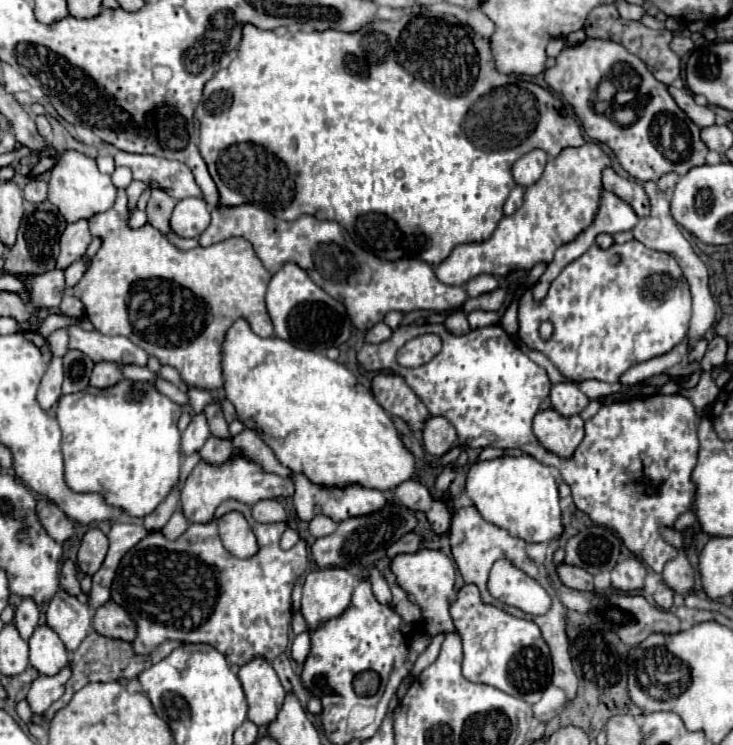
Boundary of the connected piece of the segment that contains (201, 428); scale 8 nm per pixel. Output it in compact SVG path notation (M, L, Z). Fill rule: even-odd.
M197 413L193 417L193 421L189 423L189 427L183 431L183 441L181 441L183 455L199 451L203 447L203 443L207 441L209 435L211 435L211 431L209 431L209 423L207 423L205 415Z

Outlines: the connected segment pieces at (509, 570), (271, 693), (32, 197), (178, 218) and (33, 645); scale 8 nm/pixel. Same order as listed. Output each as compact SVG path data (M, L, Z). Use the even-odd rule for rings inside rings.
M499 559L489 575L489 593L505 605L513 605L531 615L543 615L551 607L551 597L535 579L507 559Z
M255 657L251 663L243 665L237 675L249 703L247 719L259 727L267 727L273 723L273 719L277 719L277 711L281 709L281 703L285 703L287 695L277 673L273 671L271 663Z
M31 179L27 185L25 185L25 199L29 201L29 203L41 203L41 201L45 201L47 199L47 195L49 195L49 185L45 183L45 181L41 181L41 179Z
M201 197L181 199L171 215L171 229L179 237L199 237L209 227L209 207Z
M37 627L35 629L35 633L29 639L29 651L31 651L29 661L41 675L57 675L57 671L61 671L61 667L69 665L69 653L67 653L65 645L61 643L59 635L49 627Z

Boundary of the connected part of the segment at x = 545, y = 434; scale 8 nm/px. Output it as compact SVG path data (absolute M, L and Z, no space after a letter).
M543 409L533 419L533 433L547 451L559 457L571 457L583 439L583 419L579 415L565 417L555 409Z

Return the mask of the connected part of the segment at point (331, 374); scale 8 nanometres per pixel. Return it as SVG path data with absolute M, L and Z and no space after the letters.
M245 319L235 321L227 331L221 365L225 373L225 395L235 405L239 419L249 429L259 431L279 463L293 473L301 473L311 483L329 489L361 485L379 491L393 491L393 487L415 477L415 457L401 441L393 419L345 365L331 361L327 355L299 349L279 337L263 339L249 329Z

